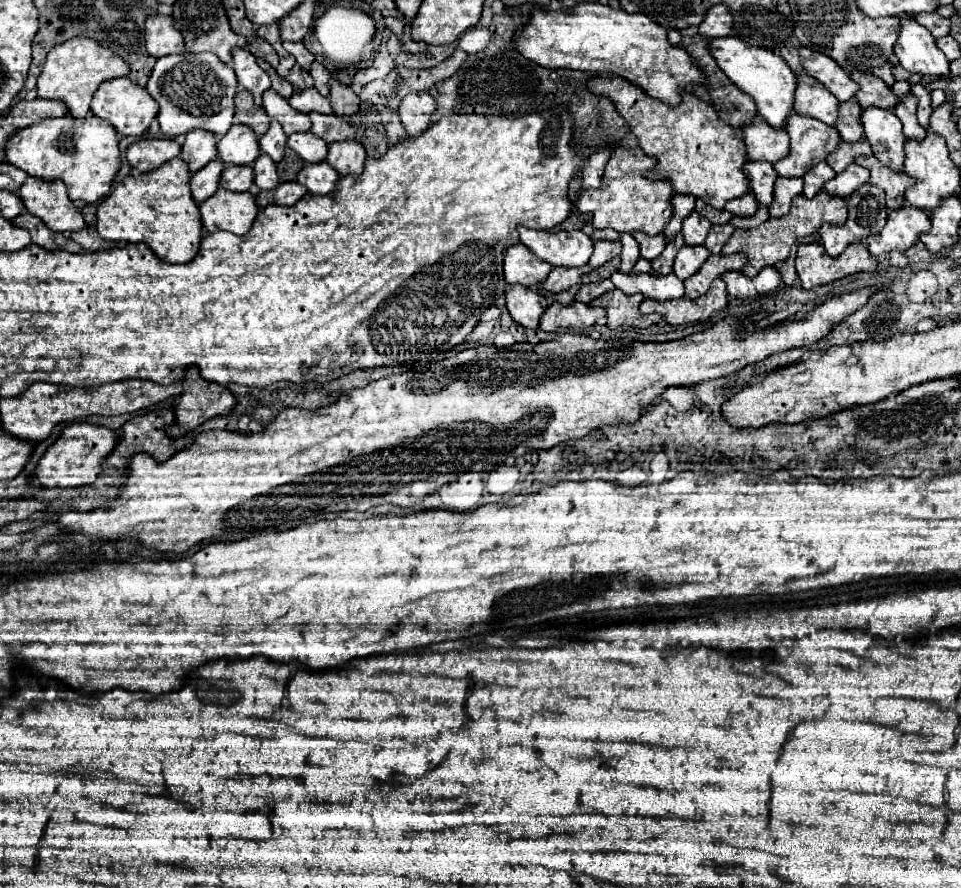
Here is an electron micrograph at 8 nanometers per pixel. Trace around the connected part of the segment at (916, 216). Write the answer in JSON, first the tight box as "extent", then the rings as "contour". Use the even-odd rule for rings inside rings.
{"extent":[867,207,931,255],"contour":[[[901,207],[889,213],[885,227],[877,235],[869,235],[867,249],[871,255],[881,255],[889,251],[907,251],[915,245],[921,233],[929,231],[931,219],[925,211],[917,211],[917,207]]]}

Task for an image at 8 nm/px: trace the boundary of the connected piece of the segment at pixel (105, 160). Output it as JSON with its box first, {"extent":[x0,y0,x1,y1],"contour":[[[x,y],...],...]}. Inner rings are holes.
{"extent":[5,115,119,203],"contour":[[[69,115],[47,119],[17,131],[5,147],[7,161],[37,179],[61,179],[67,185],[71,201],[95,203],[109,195],[111,183],[119,171],[119,139],[109,121],[91,117],[75,121]]]}

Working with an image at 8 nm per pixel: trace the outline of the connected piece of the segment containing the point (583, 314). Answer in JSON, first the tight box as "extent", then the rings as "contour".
{"extent":[541,301,605,331],"contour":[[[579,301],[571,305],[551,303],[547,311],[541,315],[541,329],[543,331],[557,331],[557,329],[585,329],[597,323],[597,319],[605,317],[603,307],[591,307]]]}

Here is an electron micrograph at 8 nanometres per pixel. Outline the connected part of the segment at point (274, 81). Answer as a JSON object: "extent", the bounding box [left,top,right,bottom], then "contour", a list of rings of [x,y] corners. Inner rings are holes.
{"extent":[265,67,293,99],"contour":[[[265,67],[265,71],[269,73],[269,77],[271,77],[271,89],[273,91],[277,91],[279,95],[283,95],[285,99],[289,99],[291,97],[291,93],[293,93],[293,87],[287,83],[287,79],[283,79],[283,77],[279,77],[277,73],[275,73],[275,69],[273,67]]]}

